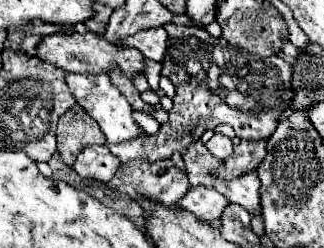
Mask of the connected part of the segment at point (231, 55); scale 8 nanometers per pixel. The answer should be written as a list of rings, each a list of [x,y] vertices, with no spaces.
[[[165,23],[163,29],[167,31],[167,53],[161,63],[161,75],[169,77],[171,83],[175,85],[175,97],[173,97],[173,109],[169,111],[169,121],[159,127],[157,135],[151,139],[151,135],[141,135],[131,141],[123,141],[119,145],[107,145],[115,157],[121,159],[121,163],[129,159],[145,159],[149,163],[169,159],[173,153],[185,155],[187,147],[203,135],[205,129],[213,129],[221,123],[231,125],[241,139],[263,139],[271,137],[271,133],[277,127],[277,117],[287,109],[291,103],[291,65],[285,63],[281,57],[271,55],[271,57],[251,57],[251,53],[243,53],[241,49],[235,49],[227,45],[221,37],[211,37],[205,29],[195,29],[195,27],[185,27],[177,23]]]

